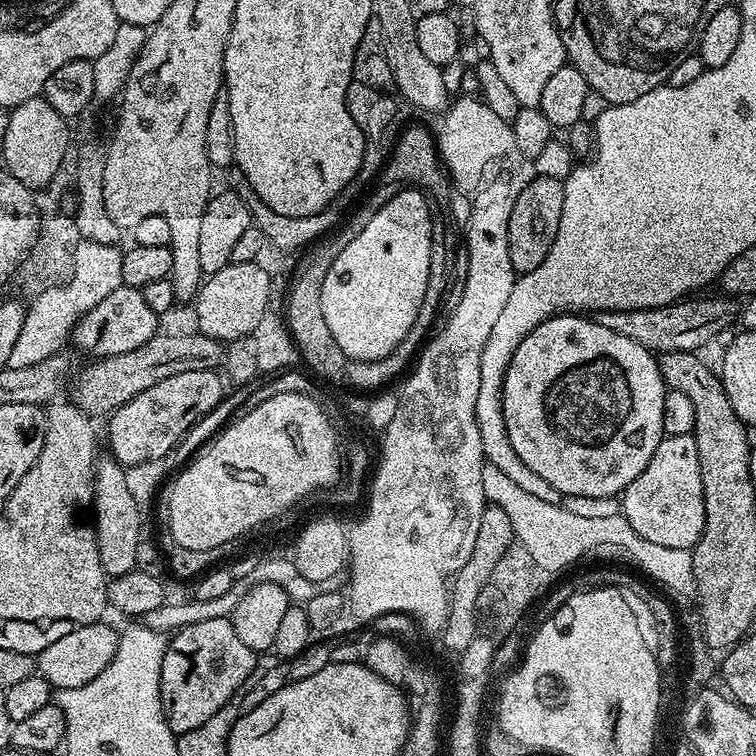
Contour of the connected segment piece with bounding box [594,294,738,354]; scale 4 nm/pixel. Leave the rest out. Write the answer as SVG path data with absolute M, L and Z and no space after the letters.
M723 295L700 298L685 298L675 304L647 308L646 310L622 310L621 312L598 312L594 319L602 326L614 330L614 334L622 334L630 338L630 342L638 342L638 346L646 346L654 354L661 352L696 352L707 340L712 340L731 320L738 316L738 308L731 299Z

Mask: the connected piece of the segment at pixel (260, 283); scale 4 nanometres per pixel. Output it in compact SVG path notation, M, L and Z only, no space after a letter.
M260 262L227 264L201 283L194 297L196 304L195 327L203 336L221 342L231 342L250 334L262 316L270 311L268 299L272 296L272 280Z

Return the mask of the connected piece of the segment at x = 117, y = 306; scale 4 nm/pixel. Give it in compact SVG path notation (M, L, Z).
M121 284L114 294L102 298L94 310L90 310L76 323L76 328L70 337L71 343L77 344L84 352L93 352L96 358L127 354L130 350L138 350L145 342L150 342L161 331L161 317L146 304L141 289Z

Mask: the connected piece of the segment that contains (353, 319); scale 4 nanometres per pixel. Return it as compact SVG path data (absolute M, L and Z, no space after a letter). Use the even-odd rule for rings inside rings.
M404 186L399 189L397 196L392 196L380 209L369 215L366 221L366 227L358 238L346 246L346 250L342 250L342 254L338 254L338 258L334 258L334 262L330 266L330 270L324 272L324 281L322 282L322 318L326 318L326 326L332 335L332 342L337 344L341 353L349 360L381 360L386 358L386 354L390 354L402 342L402 338L406 338L410 334L410 330L414 326L414 322L418 318L418 310L422 305L423 295L426 294L428 279L430 278L431 268L431 242L434 225L432 225L432 212L430 200L423 191L417 190L412 186Z

